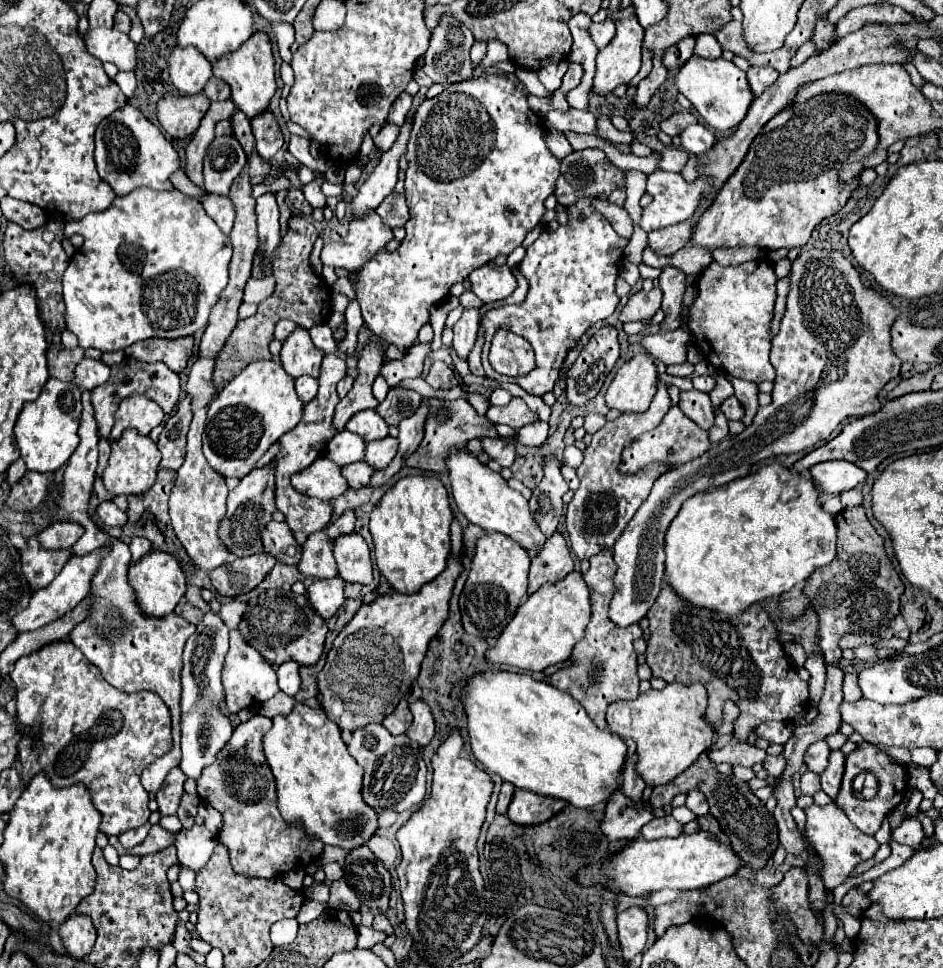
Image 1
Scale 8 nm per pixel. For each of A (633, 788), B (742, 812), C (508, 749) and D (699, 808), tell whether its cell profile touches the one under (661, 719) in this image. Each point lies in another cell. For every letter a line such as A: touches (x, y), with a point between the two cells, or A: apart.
A: touches (636, 774)
B: touches (681, 771)
C: touches (617, 735)
D: apart

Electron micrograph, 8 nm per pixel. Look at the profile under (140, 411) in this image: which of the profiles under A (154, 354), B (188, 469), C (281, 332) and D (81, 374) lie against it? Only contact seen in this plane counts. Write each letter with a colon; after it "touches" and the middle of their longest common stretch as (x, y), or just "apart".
A: apart
B: apart
C: apart
D: apart

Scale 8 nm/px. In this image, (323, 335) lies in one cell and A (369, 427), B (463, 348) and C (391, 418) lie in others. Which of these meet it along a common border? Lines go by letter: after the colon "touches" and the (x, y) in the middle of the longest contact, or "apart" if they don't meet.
A: apart
B: apart
C: apart

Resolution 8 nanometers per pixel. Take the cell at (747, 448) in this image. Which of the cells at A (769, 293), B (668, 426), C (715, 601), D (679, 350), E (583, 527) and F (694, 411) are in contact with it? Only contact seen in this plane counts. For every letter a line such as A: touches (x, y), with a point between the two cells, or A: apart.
A: touches (770, 361)
B: touches (692, 460)
C: touches (678, 512)
D: apart
E: touches (638, 508)
F: apart

